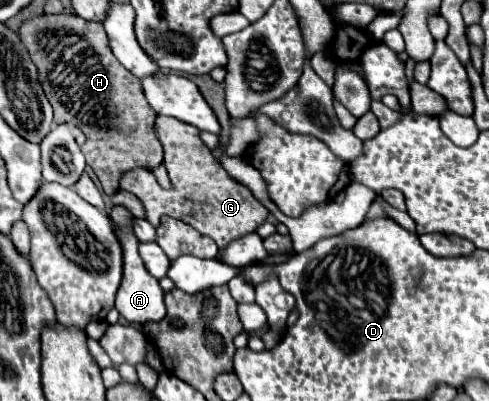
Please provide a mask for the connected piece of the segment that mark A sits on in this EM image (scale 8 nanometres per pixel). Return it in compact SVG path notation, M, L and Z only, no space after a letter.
M112 209L110 215L112 223L116 225L116 235L120 237L120 243L124 245L124 277L122 277L122 285L118 289L116 295L116 309L118 313L130 323L130 325L146 325L146 323L156 323L162 321L166 315L166 307L164 307L164 291L158 285L158 279L154 279L146 269L144 263L140 261L138 255L138 241L132 233L132 215L124 213L124 209Z

